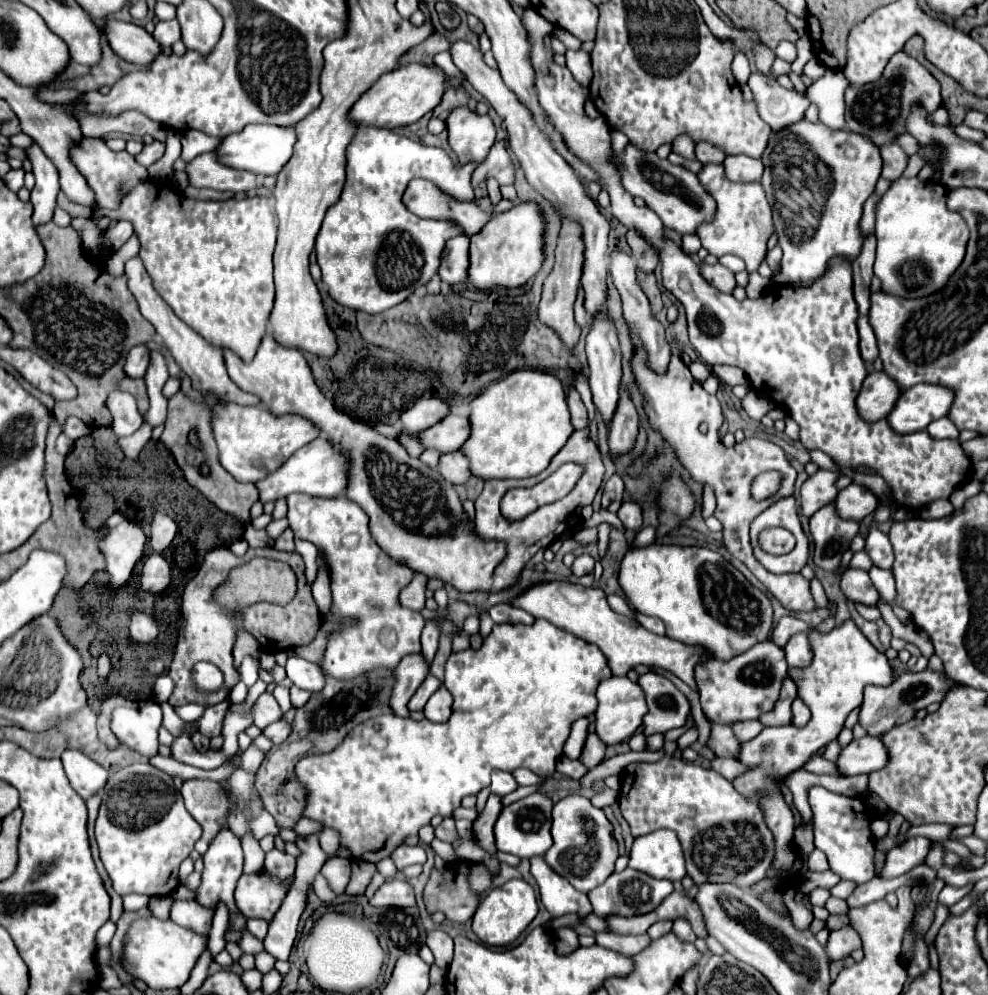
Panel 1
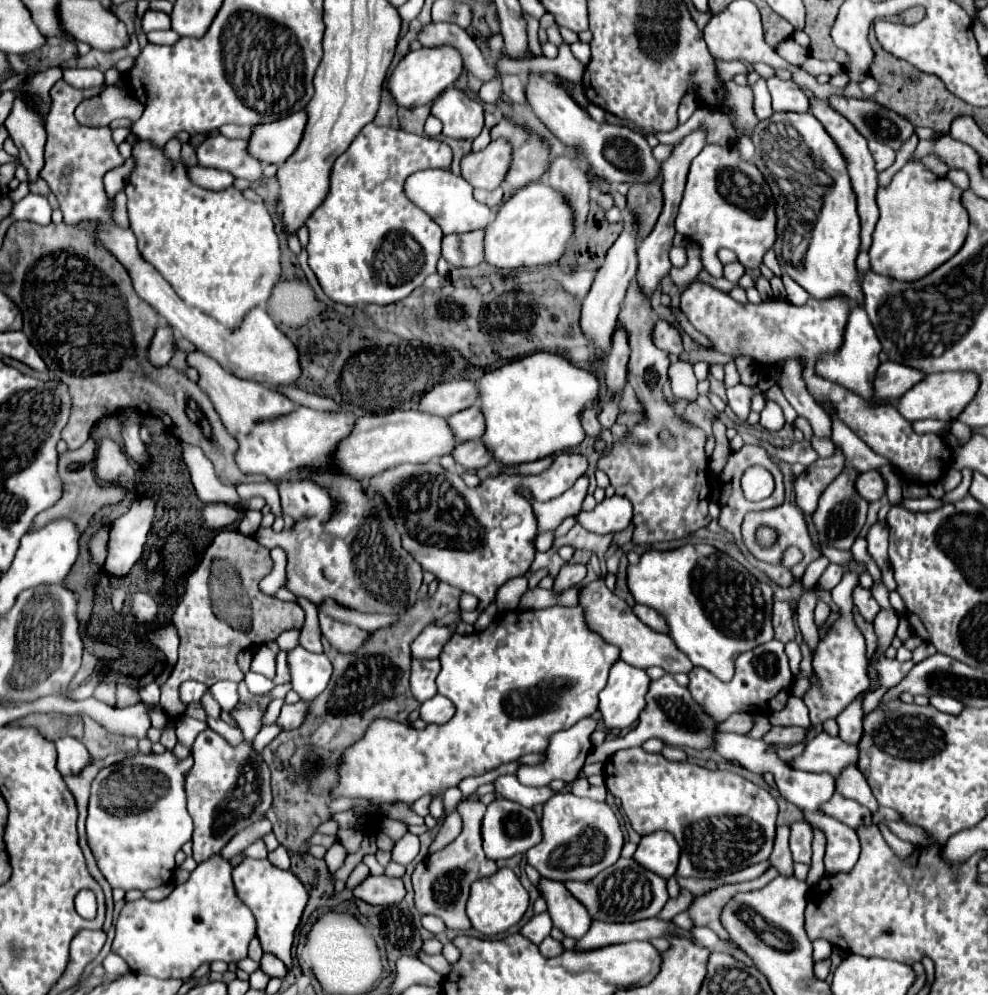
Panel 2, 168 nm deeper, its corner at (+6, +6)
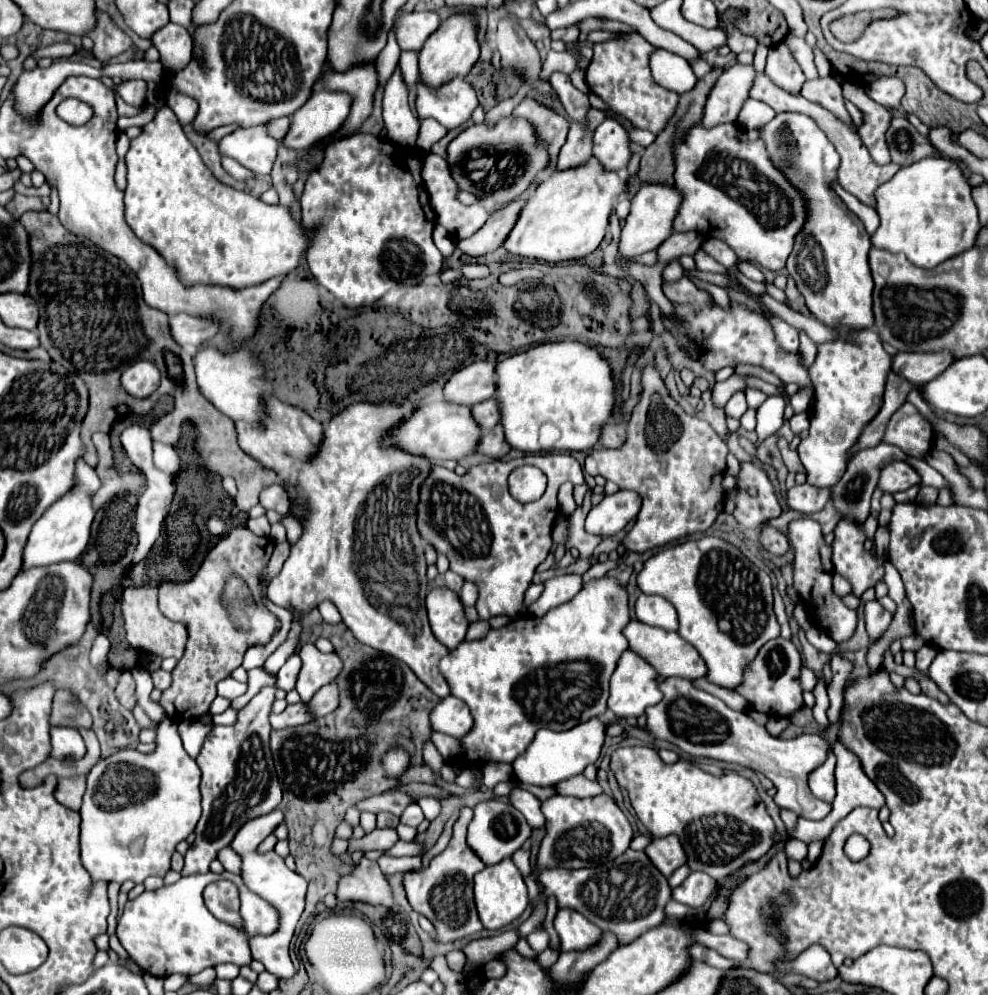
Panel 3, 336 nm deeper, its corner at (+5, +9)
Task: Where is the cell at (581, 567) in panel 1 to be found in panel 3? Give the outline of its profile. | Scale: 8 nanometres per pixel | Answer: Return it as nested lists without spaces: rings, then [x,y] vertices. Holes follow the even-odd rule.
[[[566,574],[566,576],[554,576],[544,582],[542,596],[530,606],[530,612],[534,616],[544,616],[548,610],[556,608],[558,604],[568,602],[574,594],[582,590],[582,578],[578,574]]]

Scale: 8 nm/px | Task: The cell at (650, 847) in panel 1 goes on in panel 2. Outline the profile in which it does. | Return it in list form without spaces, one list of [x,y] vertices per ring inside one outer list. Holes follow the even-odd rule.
[[[655,831],[641,837],[641,843],[633,855],[645,869],[669,879],[677,871],[679,845],[667,831]]]

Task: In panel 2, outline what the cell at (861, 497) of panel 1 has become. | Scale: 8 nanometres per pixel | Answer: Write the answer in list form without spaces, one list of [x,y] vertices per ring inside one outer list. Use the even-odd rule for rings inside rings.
[[[867,471],[867,473],[861,473],[857,483],[855,483],[859,495],[863,499],[867,499],[869,503],[871,501],[877,501],[885,495],[885,479],[879,471]]]

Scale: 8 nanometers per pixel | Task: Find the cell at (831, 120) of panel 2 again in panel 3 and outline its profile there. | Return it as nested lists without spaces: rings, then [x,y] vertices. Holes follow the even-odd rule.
[[[816,78],[816,80],[806,80],[800,92],[806,100],[820,104],[822,108],[826,108],[828,112],[834,112],[834,116],[838,116],[838,120],[842,120],[844,124],[852,126],[852,118],[844,106],[844,96],[842,96],[842,86],[832,78]]]

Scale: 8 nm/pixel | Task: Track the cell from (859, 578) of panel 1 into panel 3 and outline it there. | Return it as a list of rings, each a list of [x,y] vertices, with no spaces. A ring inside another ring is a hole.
[[[872,600],[864,604],[864,620],[866,620],[866,630],[870,634],[870,640],[876,640],[888,628],[892,614],[884,610],[878,600]]]

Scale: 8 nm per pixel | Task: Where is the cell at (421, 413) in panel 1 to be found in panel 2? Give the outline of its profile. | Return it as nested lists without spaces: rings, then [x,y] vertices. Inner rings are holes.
[[[453,379],[449,383],[439,383],[429,393],[425,393],[423,399],[417,403],[417,409],[447,419],[453,413],[463,411],[475,403],[477,403],[475,383],[467,379]]]

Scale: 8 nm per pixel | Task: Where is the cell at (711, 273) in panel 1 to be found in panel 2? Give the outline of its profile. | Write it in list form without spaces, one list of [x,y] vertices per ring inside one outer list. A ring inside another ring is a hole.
[[[739,261],[725,265],[725,279],[729,279],[729,281],[739,281],[743,277],[743,273],[745,273],[745,267]]]

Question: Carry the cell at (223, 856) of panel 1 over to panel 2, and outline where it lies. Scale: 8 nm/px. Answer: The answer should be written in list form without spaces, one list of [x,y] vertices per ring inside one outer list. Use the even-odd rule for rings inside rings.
[[[213,855],[213,859],[197,865],[189,881],[175,887],[169,897],[161,901],[151,901],[143,897],[139,901],[125,903],[115,925],[113,953],[121,955],[129,963],[129,969],[133,973],[143,973],[159,979],[185,979],[203,963],[239,963],[241,959],[245,959],[249,941],[255,937],[255,929],[257,923],[251,909],[237,897],[231,877],[231,863],[221,855]]]

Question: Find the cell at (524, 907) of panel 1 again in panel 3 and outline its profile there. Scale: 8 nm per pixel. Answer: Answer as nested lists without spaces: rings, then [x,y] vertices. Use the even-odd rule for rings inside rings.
[[[504,858],[502,862],[498,862],[494,866],[486,866],[482,872],[478,872],[474,876],[474,902],[476,902],[478,916],[486,930],[504,928],[526,910],[526,906],[528,906],[526,884],[510,858]]]

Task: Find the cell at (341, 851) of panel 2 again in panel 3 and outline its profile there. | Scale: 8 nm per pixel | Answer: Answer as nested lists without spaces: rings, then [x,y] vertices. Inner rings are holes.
[[[382,828],[382,830],[372,830],[370,834],[366,834],[364,838],[356,840],[356,838],[350,838],[348,840],[348,854],[360,850],[360,852],[366,852],[366,850],[388,850],[394,842],[398,842],[398,834],[394,828]]]

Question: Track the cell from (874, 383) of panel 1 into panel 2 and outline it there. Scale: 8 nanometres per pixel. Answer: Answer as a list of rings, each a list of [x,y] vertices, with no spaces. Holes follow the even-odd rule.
[[[885,361],[877,369],[875,377],[875,397],[873,399],[899,399],[913,385],[917,385],[925,377],[923,371],[913,369],[903,363]]]

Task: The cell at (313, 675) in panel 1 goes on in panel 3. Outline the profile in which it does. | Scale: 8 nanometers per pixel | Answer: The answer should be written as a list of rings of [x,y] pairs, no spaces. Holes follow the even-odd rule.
[[[302,644],[298,654],[302,658],[302,670],[298,674],[296,690],[302,702],[308,702],[322,686],[330,684],[338,676],[342,662],[334,652],[324,654],[314,644]]]

